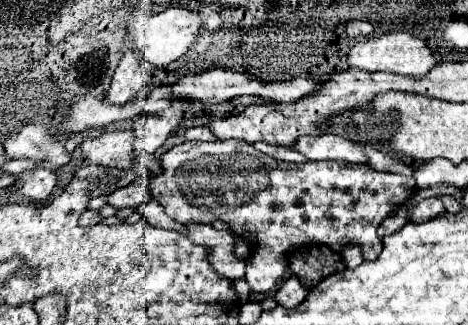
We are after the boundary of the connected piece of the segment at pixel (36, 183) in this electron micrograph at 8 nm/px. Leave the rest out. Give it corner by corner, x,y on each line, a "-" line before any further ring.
40,165
36,169
24,171
20,175
20,193
28,201
42,201
46,199
56,185
56,171

